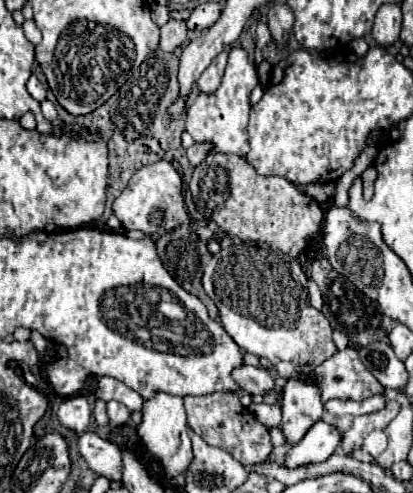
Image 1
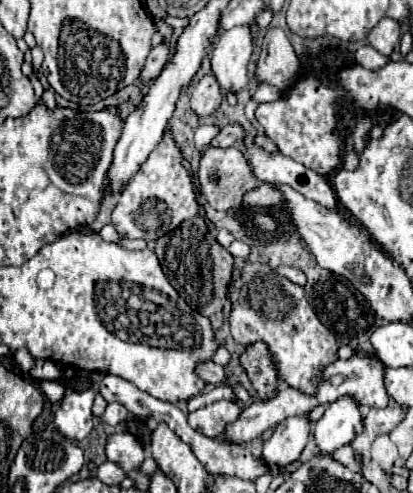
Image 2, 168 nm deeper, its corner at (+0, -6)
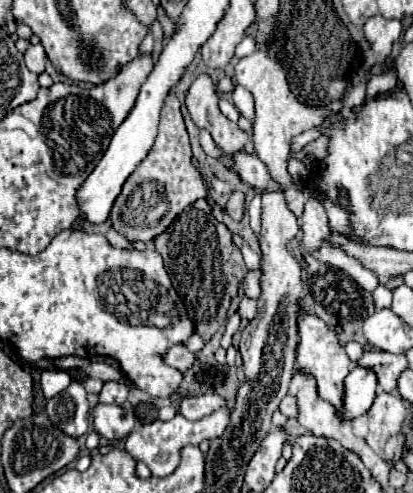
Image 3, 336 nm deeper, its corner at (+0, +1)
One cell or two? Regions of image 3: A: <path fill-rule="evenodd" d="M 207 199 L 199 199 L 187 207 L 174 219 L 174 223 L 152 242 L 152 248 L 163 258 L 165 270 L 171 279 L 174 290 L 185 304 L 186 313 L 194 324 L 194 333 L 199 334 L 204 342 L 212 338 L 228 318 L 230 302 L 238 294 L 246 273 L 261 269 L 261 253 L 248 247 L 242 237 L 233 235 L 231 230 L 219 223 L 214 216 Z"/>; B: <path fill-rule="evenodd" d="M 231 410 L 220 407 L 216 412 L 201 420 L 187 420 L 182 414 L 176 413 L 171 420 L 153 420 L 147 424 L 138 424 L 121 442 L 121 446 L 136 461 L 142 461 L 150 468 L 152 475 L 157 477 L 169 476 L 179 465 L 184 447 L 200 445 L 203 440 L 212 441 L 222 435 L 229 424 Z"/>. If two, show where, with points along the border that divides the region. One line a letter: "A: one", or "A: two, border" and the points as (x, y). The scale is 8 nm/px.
A: two, border (233, 235), (232, 241), (241, 253), (243, 262), (249, 270)
B: one

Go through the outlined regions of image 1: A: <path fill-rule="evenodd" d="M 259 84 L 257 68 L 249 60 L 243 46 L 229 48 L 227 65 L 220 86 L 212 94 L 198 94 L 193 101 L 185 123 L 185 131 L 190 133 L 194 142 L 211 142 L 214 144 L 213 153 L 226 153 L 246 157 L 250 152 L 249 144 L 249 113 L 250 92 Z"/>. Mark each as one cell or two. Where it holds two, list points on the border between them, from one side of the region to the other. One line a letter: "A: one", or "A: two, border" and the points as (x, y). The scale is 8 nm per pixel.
A: one

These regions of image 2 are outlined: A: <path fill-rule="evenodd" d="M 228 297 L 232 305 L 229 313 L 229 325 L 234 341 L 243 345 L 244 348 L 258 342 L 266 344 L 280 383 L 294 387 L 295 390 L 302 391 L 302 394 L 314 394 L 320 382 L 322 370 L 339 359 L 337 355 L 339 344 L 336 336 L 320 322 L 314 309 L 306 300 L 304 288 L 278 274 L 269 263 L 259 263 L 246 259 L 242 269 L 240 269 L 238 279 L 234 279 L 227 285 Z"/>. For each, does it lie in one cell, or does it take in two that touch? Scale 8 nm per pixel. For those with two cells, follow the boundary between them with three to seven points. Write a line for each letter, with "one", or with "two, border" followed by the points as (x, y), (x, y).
A: one

